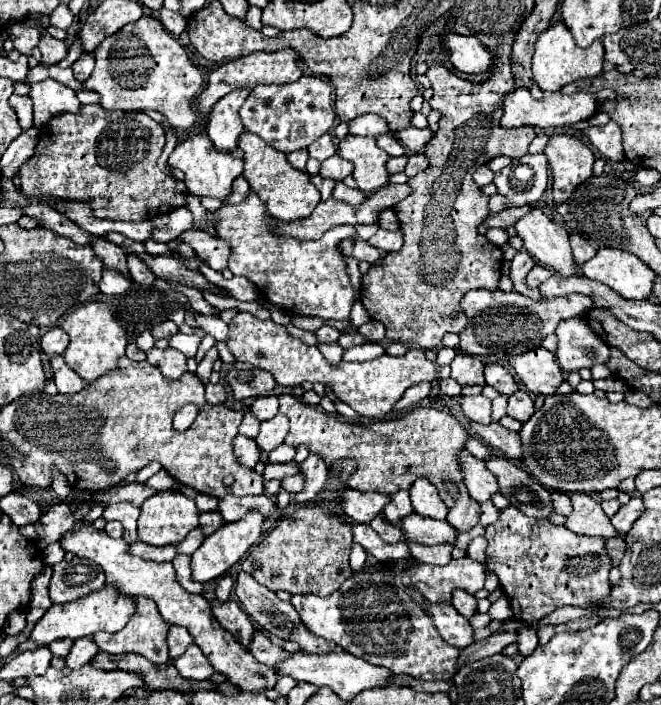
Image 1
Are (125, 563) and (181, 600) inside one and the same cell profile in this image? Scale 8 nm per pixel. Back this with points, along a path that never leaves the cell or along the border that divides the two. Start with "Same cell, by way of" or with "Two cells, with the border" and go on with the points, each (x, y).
Same cell, by way of (149, 579)

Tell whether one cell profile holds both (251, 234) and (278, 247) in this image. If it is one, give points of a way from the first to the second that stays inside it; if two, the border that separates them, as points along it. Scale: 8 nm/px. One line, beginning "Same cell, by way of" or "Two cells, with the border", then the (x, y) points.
Same cell, by way of (256, 230)

